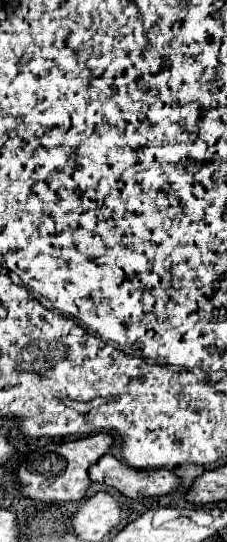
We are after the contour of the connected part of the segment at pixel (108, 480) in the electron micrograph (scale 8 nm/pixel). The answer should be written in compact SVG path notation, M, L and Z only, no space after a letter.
M106 454L92 466L90 478L92 482L114 486L128 498L166 496L180 486L180 478L172 470L136 470L112 454Z

